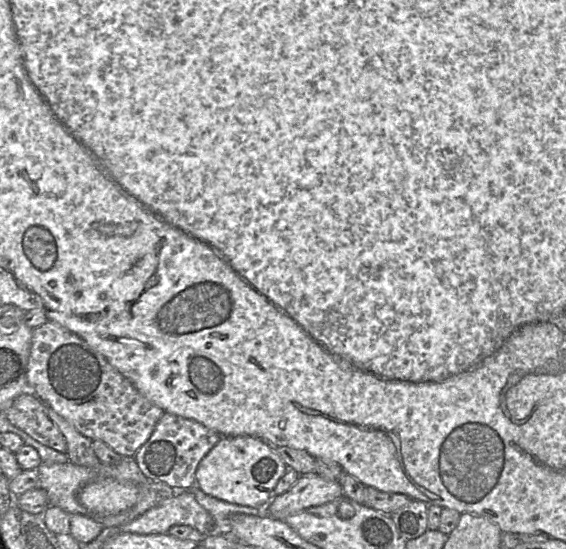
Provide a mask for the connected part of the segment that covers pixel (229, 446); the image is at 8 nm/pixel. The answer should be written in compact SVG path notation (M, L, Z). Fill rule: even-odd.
M250 436L221 437L200 461L195 484L207 495L222 501L259 508L267 505L287 466L266 442Z

